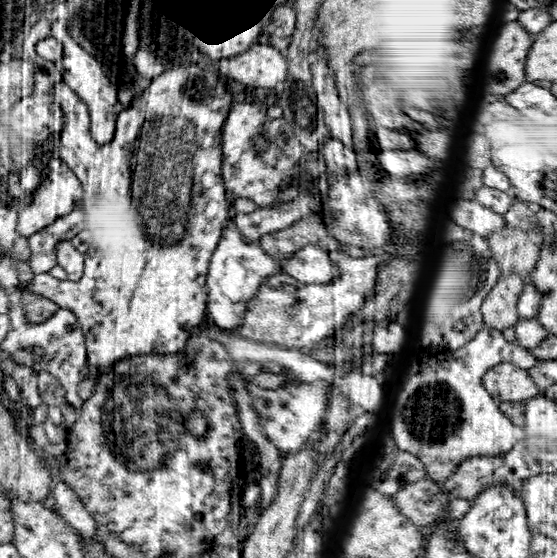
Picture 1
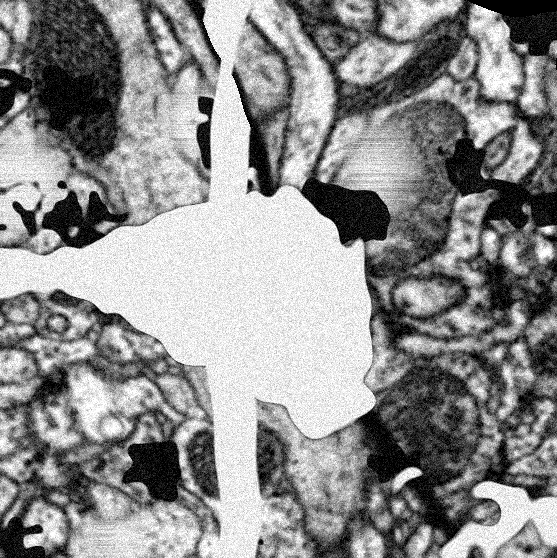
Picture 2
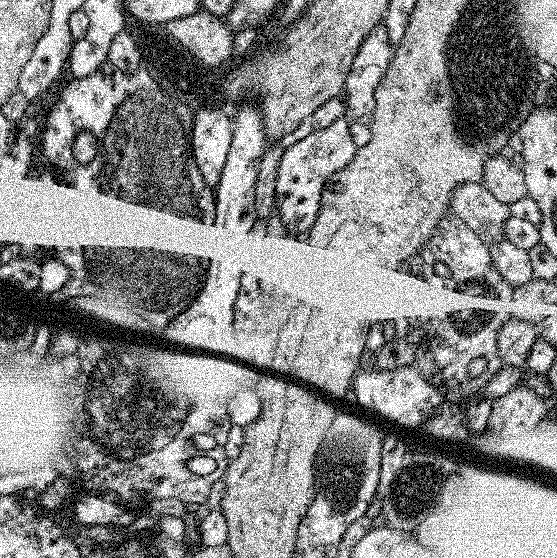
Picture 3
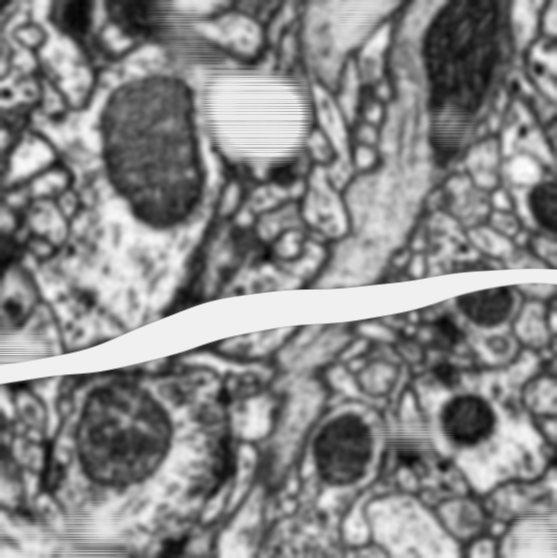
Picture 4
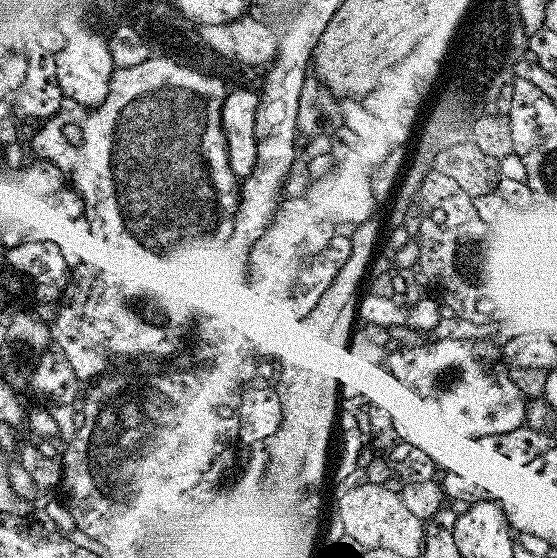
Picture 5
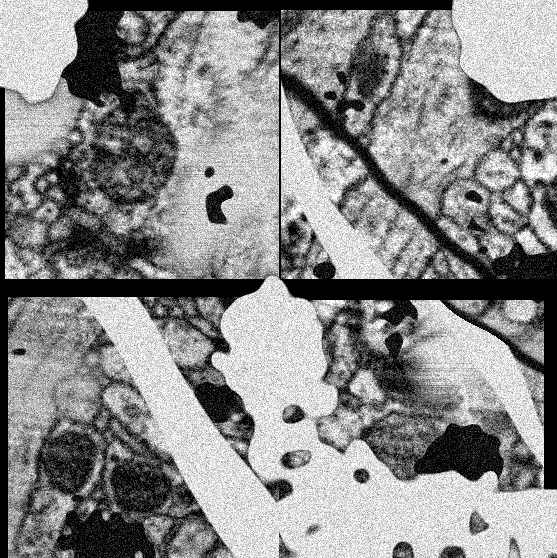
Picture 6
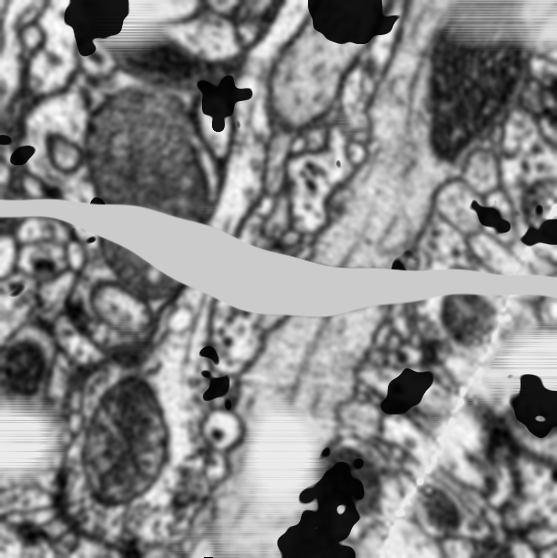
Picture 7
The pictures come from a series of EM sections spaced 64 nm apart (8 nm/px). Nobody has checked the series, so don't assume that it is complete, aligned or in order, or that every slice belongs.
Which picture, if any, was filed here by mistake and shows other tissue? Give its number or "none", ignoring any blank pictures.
none

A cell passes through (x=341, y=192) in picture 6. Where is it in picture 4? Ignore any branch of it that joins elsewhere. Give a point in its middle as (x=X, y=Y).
(x=323, y=212)

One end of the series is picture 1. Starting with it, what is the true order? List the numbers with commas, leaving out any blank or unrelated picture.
1, 4, 5, 2, 7, 3, 6

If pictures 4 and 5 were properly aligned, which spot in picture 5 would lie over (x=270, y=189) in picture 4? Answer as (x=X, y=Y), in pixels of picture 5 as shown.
(x=296, y=204)

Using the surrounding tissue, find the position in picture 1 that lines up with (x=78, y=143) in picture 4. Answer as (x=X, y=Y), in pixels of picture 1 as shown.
(x=99, y=179)

